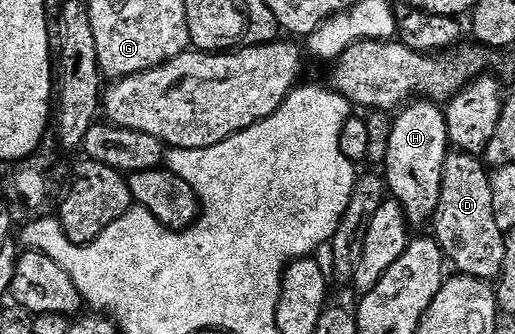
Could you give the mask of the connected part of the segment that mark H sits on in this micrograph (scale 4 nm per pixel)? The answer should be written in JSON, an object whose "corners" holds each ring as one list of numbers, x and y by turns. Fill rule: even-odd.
{"corners":[[415,99,394,114,385,162,385,184,412,226,423,225,426,221,428,224,435,216,448,152,446,115,436,102]]}

